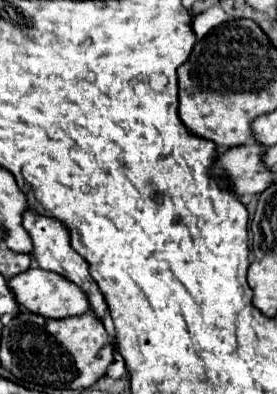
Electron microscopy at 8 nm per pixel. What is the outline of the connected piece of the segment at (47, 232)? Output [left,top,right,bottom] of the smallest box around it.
[24,212,108,322]

